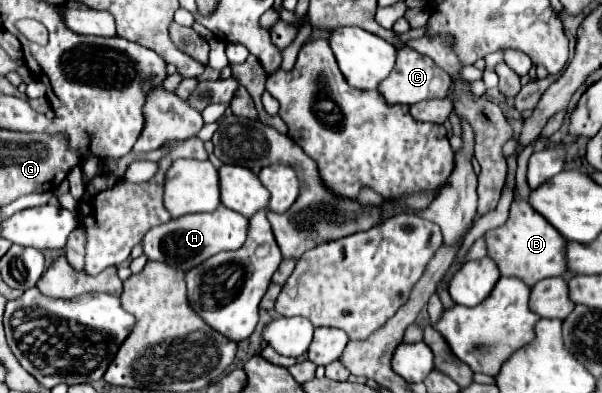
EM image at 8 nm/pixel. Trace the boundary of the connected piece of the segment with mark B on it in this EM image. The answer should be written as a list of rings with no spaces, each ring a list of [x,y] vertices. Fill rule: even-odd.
[[[514,200],[510,206],[510,216],[506,224],[502,224],[500,228],[488,230],[484,234],[484,242],[486,242],[488,258],[496,262],[502,276],[516,276],[528,286],[534,286],[534,282],[550,276],[566,278],[566,270],[568,270],[566,258],[564,258],[566,240],[526,200]]]

